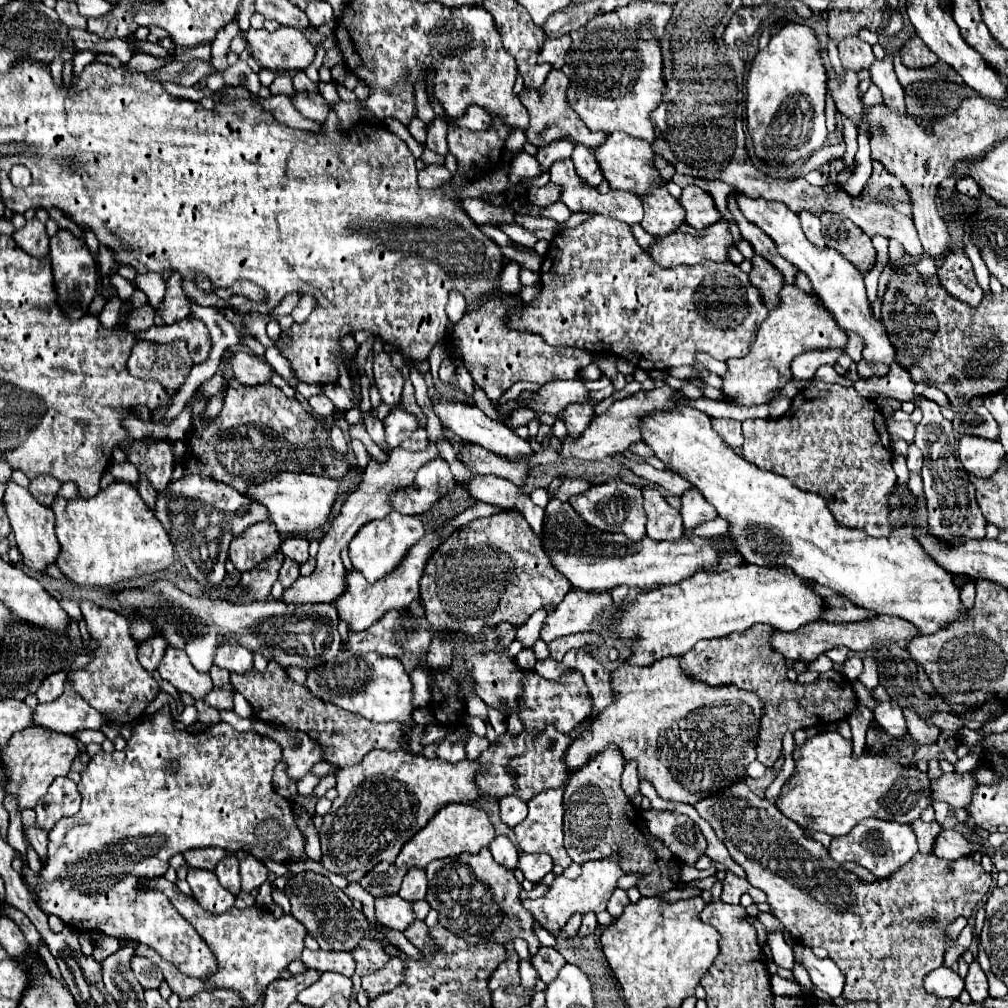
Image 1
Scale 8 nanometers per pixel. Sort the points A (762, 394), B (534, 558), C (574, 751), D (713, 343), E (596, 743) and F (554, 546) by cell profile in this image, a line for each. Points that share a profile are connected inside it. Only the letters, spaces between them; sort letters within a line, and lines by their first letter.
A
B
C E
D
F

